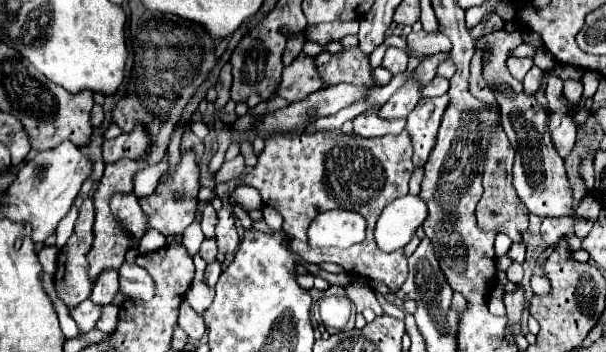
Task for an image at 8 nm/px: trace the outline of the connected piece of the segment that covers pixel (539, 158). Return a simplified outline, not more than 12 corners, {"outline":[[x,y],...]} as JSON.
{"outline":[[522,32],[482,34],[514,188],[542,218],[574,216],[576,200],[548,136],[548,112],[510,76]]}

